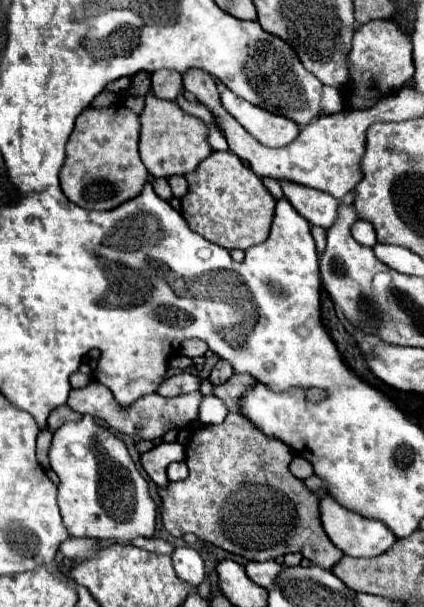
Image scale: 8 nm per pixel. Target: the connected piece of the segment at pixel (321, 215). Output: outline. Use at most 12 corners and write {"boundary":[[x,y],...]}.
{"boundary":[[280,181],[284,197],[310,225],[336,221],[338,199],[292,181]]}

